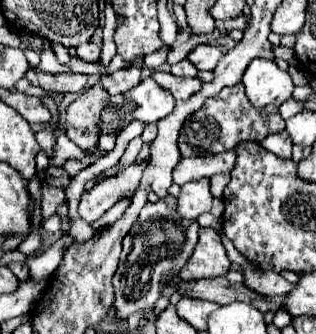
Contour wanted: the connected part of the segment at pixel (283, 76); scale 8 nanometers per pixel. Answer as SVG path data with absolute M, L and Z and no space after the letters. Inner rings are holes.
M256 59L248 65L242 85L248 101L254 107L280 107L292 97L294 83L286 71L282 71L274 61Z

